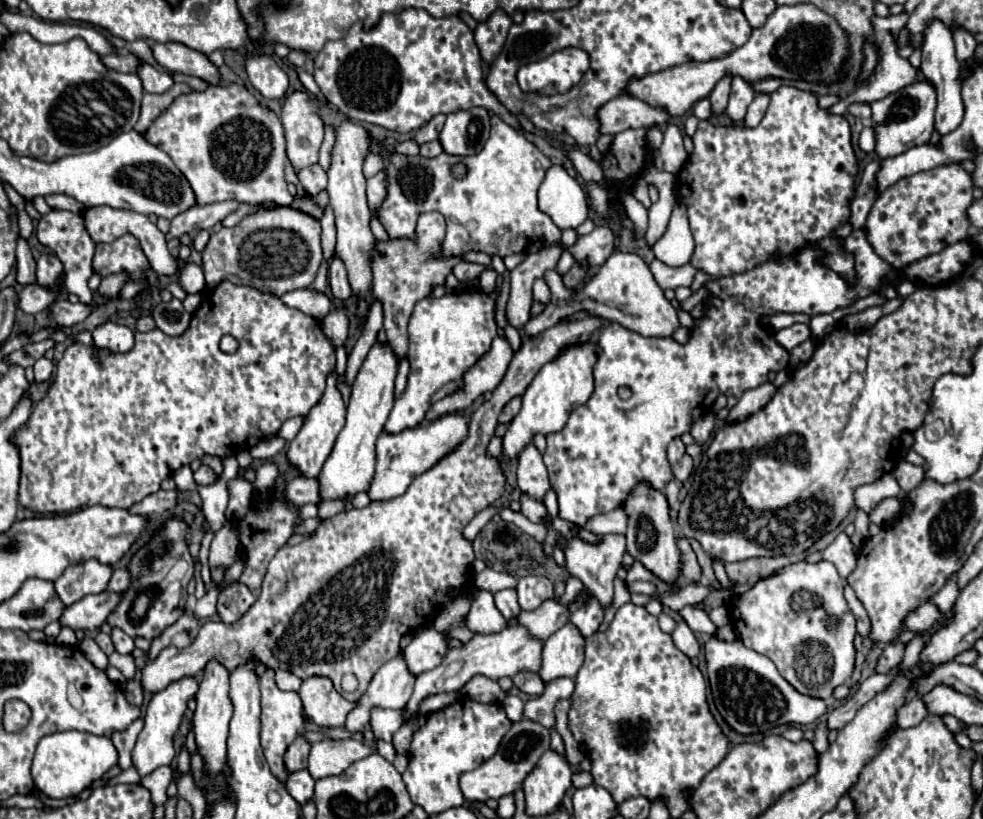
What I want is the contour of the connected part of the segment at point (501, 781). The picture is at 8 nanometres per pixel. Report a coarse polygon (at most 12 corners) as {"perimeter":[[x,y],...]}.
{"perimeter":[[512,723],[496,755],[460,777],[466,799],[512,795],[550,749],[550,729]]}

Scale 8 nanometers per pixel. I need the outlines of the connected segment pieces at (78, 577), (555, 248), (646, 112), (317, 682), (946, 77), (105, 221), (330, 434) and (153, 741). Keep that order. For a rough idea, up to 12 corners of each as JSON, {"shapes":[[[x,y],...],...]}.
{"shapes":[[[90,559],[68,567],[54,589],[68,607],[106,591],[110,565]],[[552,243],[510,271],[506,319],[532,317],[532,283],[554,269],[564,247]],[[632,95],[608,101],[600,131],[668,125],[672,115]],[[326,677],[302,681],[304,715],[318,727],[342,727],[354,703]],[[930,21],[922,73],[938,95],[936,131],[964,115],[952,31]],[[90,207],[86,231],[98,243],[132,233],[158,275],[176,275],[178,259],[146,215]],[[338,375],[326,377],[320,403],[290,441],[288,459],[320,475],[344,427]],[[184,677],[154,693],[132,751],[142,777],[170,765],[198,681]]]}

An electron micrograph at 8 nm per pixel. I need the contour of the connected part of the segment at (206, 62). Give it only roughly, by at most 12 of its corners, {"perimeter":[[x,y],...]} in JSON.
{"perimeter":[[156,43],[154,59],[172,73],[222,81],[204,53],[182,43]]}

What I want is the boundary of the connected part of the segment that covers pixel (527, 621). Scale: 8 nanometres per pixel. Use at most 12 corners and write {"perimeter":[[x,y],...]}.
{"perimeter":[[544,601],[520,611],[516,623],[546,641],[568,621],[566,605]]}

